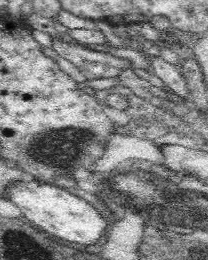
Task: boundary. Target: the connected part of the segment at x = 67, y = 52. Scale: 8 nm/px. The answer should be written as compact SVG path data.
M53 36L52 49L63 59L81 68L86 76L92 79L117 76L121 70L131 68L131 62L127 59L111 54L107 57L107 53L103 51L91 50L77 42L66 43L56 36Z

